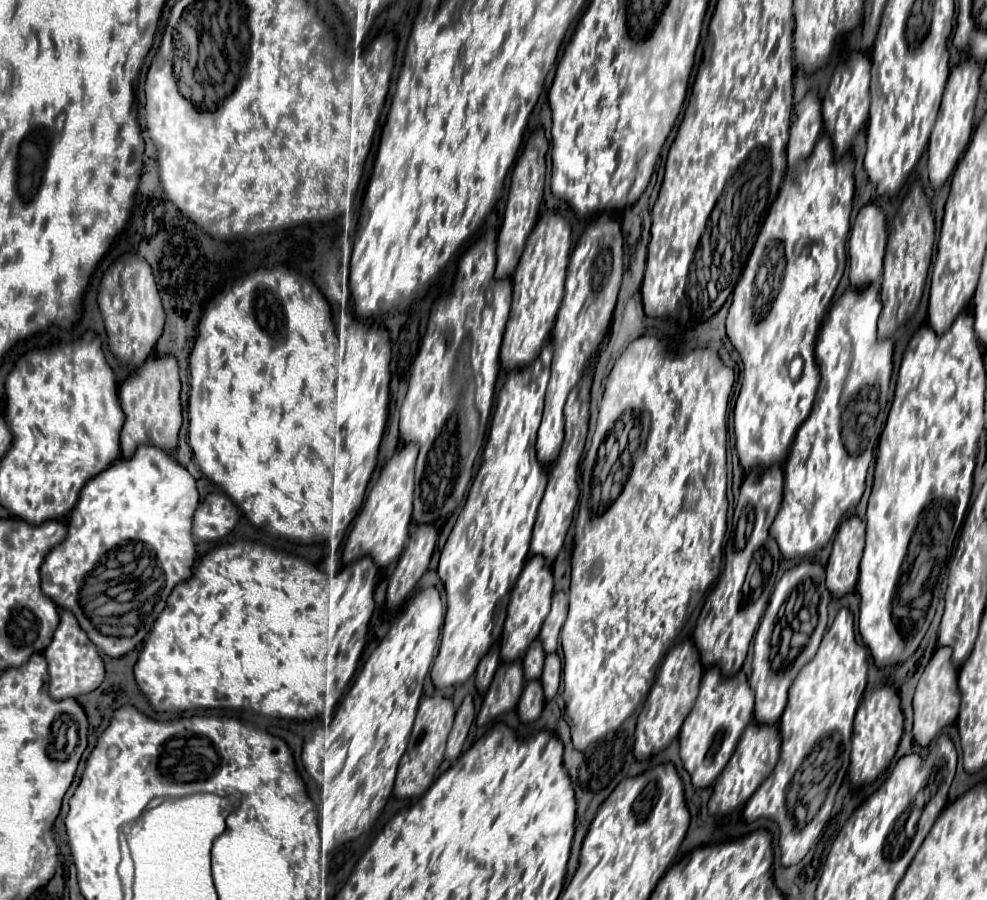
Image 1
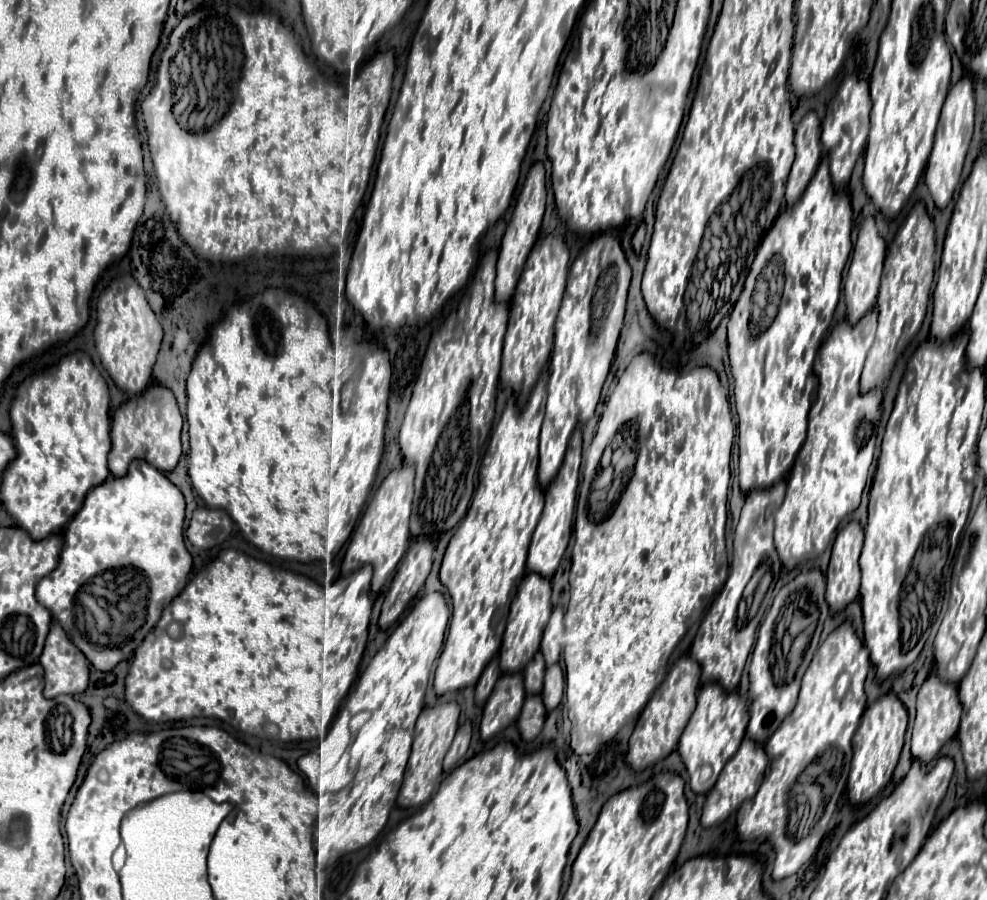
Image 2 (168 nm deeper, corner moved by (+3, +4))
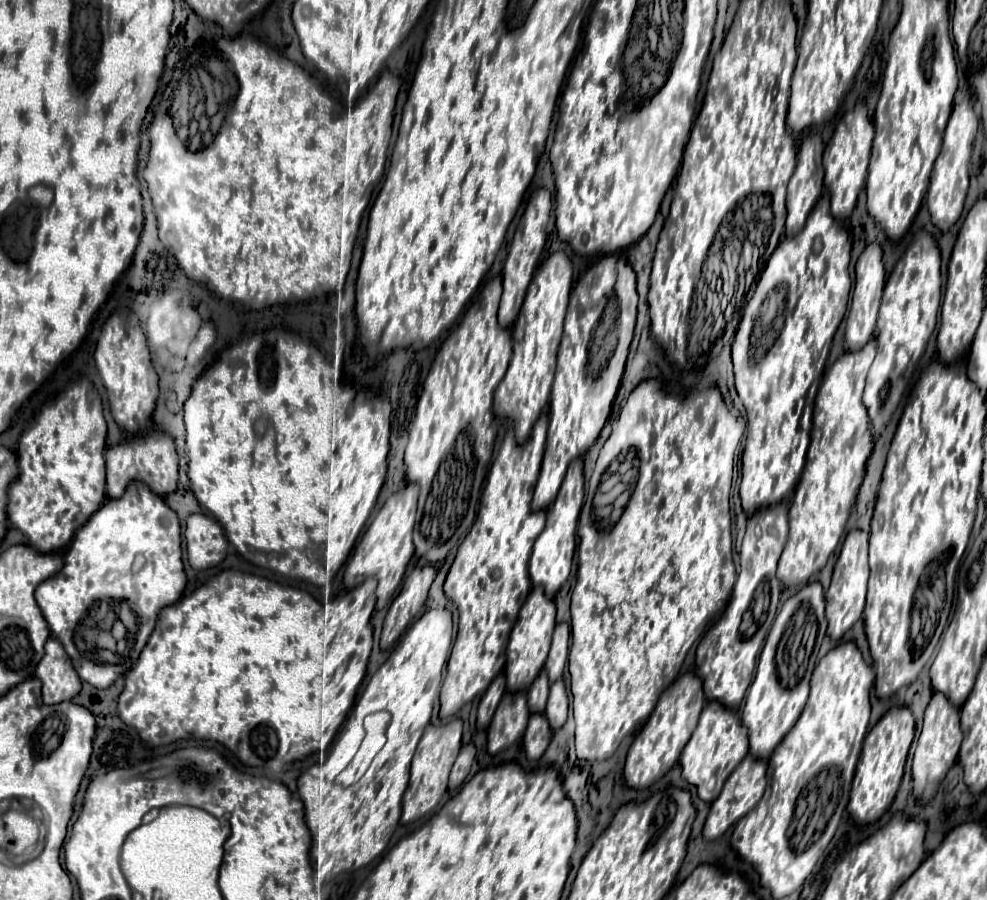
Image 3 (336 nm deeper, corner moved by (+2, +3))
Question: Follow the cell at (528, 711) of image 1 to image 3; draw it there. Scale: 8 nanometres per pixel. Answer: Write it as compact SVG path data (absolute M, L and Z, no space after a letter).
M531 714L529 726L523 738L523 748L529 760L539 760L551 742L551 728L543 714Z

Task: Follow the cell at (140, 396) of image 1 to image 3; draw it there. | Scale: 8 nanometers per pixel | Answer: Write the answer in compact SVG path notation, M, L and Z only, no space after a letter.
M153 430L143 438L131 438L115 448L109 448L105 452L105 460L107 460L107 498L113 500L121 498L133 480L143 482L153 494L161 498L177 490L179 484L177 450L175 450L175 440L169 434Z

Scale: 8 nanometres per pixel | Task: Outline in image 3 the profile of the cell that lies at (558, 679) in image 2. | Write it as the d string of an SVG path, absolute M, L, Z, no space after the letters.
M557 680L555 684L551 684L547 710L545 710L545 718L549 720L551 730L559 730L567 722L567 708L569 708L569 702L567 702L565 684L563 680Z

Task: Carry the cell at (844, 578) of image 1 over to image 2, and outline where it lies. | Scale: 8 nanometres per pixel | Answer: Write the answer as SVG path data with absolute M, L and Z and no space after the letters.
M858 521L844 525L832 545L832 559L826 571L826 601L830 611L844 609L850 601L858 597L860 587L860 567L858 557L864 543L864 529Z

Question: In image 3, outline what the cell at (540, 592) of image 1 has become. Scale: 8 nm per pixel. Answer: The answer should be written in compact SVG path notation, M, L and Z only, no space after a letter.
M535 586L519 612L519 620L517 620L517 624L511 632L509 644L507 644L505 676L507 676L509 692L527 692L529 690L529 686L533 684L533 680L537 678L539 670L545 664L553 630L555 630L555 604L553 604L553 600L549 600L545 596L541 586Z

